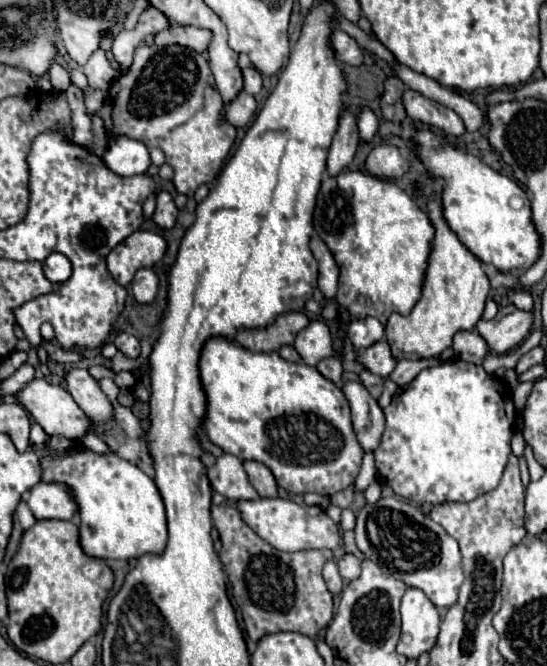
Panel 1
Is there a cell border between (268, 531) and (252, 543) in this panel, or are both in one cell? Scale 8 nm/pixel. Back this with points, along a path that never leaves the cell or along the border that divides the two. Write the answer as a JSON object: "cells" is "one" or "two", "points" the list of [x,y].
{"cells":"two","points":[[234,502],[236,508],[241,512],[244,522],[264,542],[268,542],[270,546],[282,552],[292,553],[311,549],[330,549],[335,552]]}

